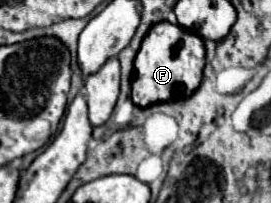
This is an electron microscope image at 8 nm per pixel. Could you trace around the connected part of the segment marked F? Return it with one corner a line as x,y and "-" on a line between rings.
170,22
154,24
142,40
142,46
134,60
132,100
136,106
146,108
154,102
168,102
182,96
192,96
200,86
204,70
204,40
186,28

